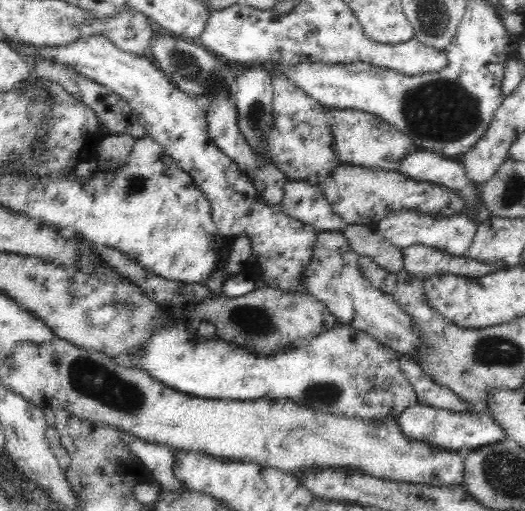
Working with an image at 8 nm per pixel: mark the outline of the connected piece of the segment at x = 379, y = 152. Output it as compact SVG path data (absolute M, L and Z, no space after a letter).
M336 110L328 112L332 122L332 147L340 163L362 166L368 169L399 171L404 157L420 150L407 135L402 134L393 125L360 110Z

